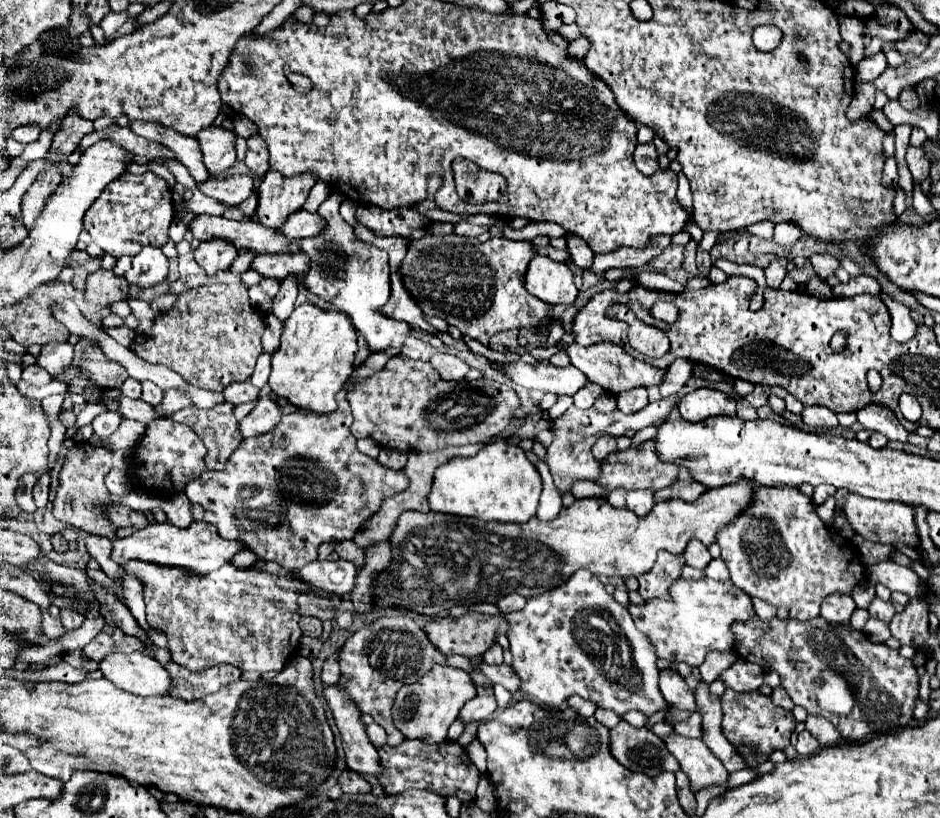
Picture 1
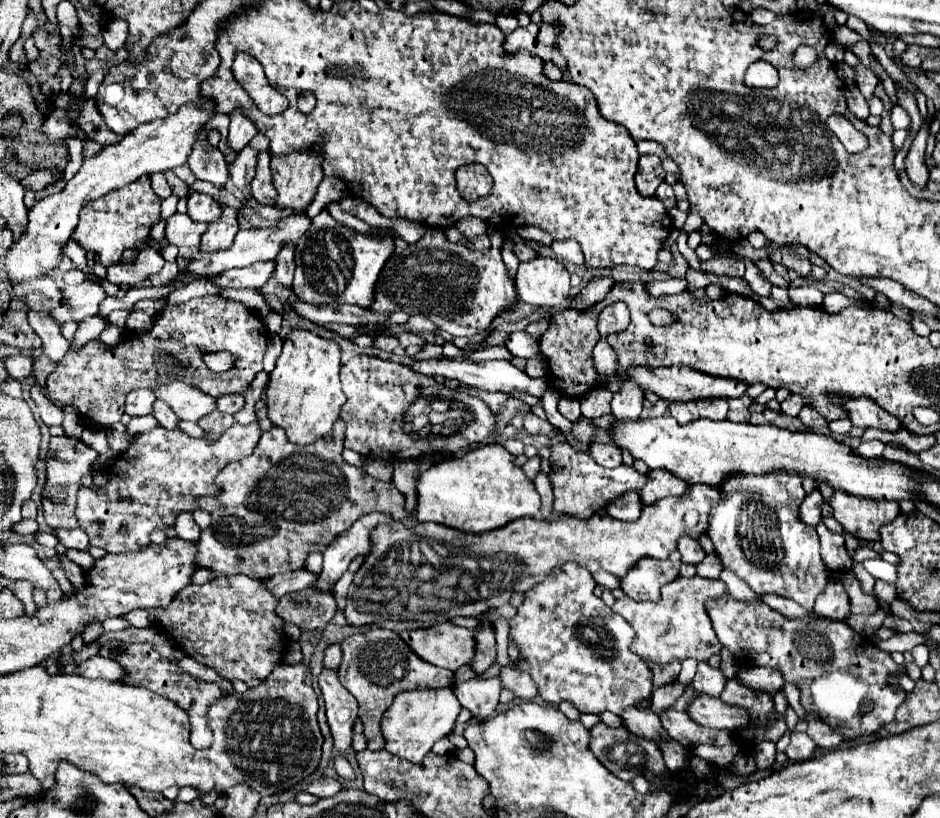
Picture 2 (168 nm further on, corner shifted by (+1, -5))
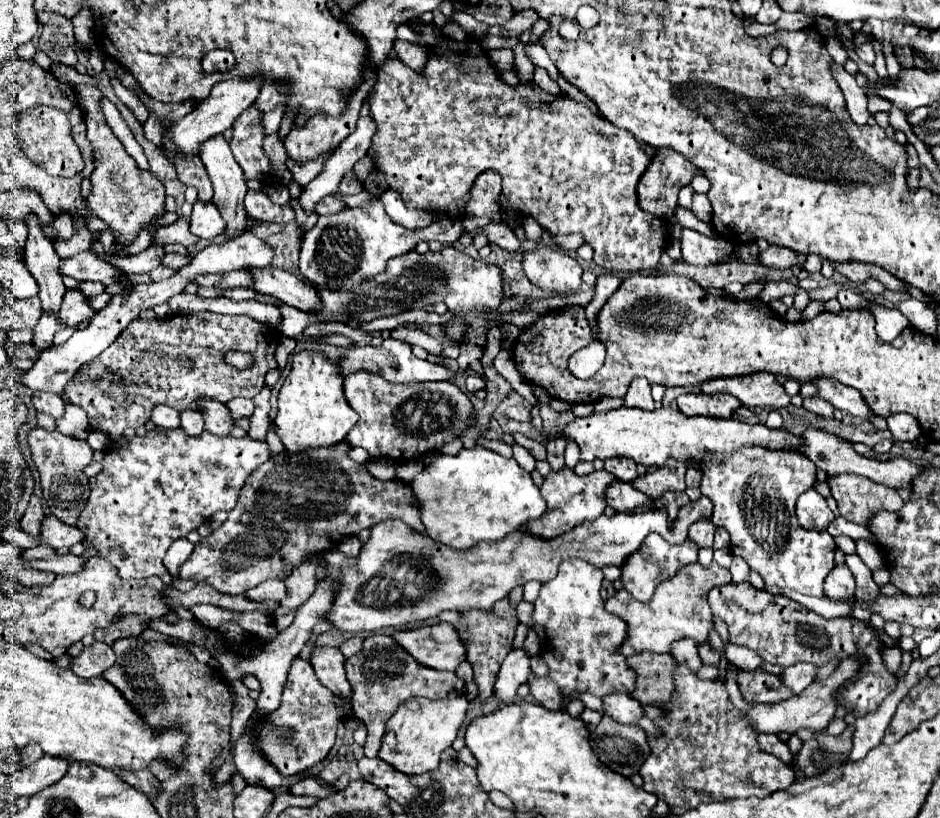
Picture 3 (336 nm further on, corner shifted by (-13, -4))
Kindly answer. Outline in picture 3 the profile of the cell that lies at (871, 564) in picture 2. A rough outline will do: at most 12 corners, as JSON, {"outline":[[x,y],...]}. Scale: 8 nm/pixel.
{"outline":[[856,541],[856,553],[874,571],[882,569],[884,555],[870,541]]}

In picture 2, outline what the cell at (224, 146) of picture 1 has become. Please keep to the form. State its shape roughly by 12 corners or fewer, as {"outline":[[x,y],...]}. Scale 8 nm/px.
{"outline":[[242,110],[230,114],[228,144],[240,152],[256,134]]}

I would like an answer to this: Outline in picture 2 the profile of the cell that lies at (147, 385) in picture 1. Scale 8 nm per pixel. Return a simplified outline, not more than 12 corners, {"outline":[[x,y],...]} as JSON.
{"outline":[[156,400],[154,418],[166,430],[176,430],[180,418],[166,402]]}

